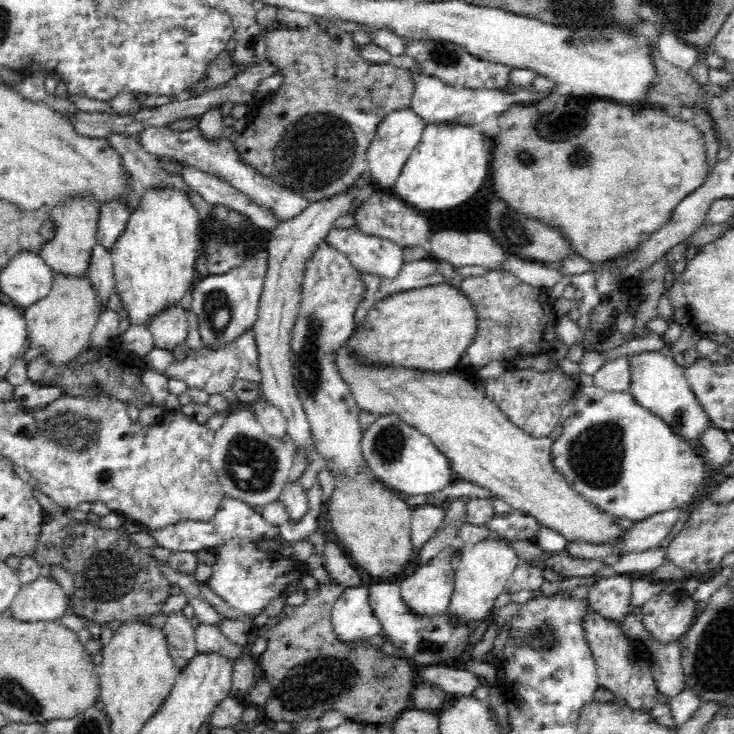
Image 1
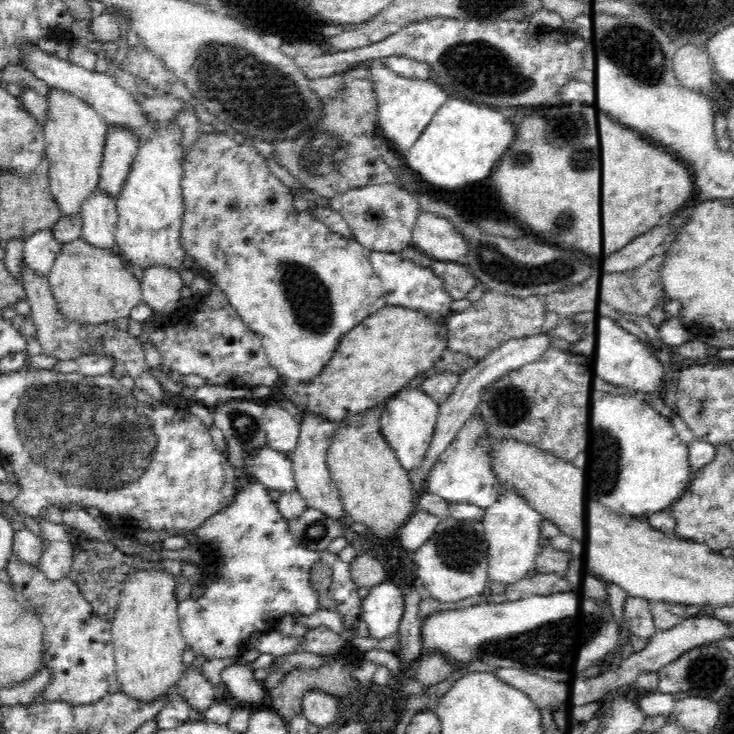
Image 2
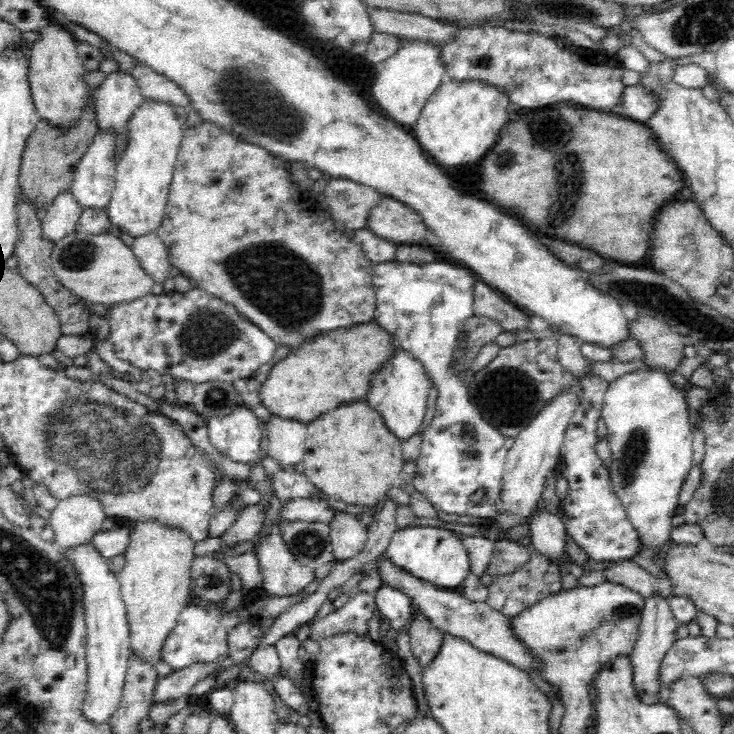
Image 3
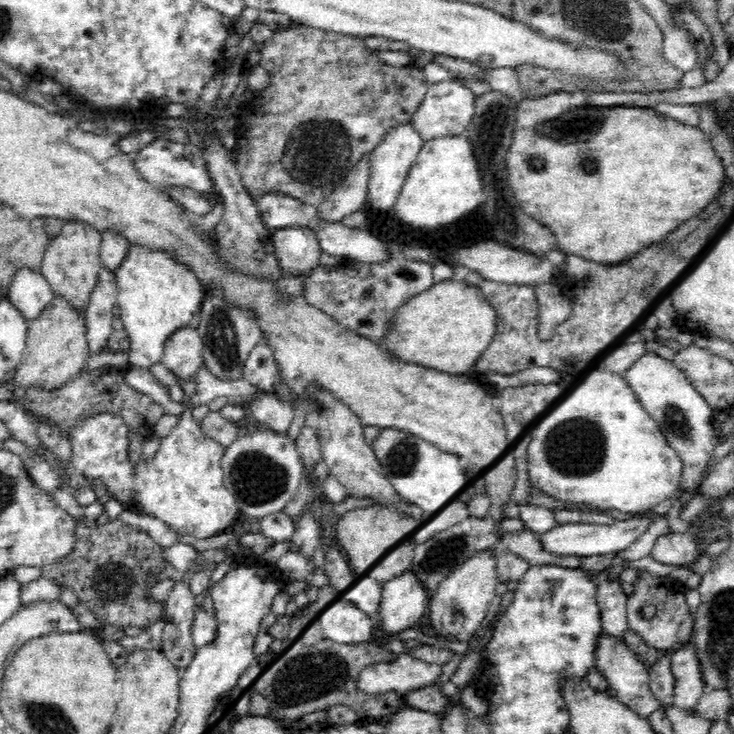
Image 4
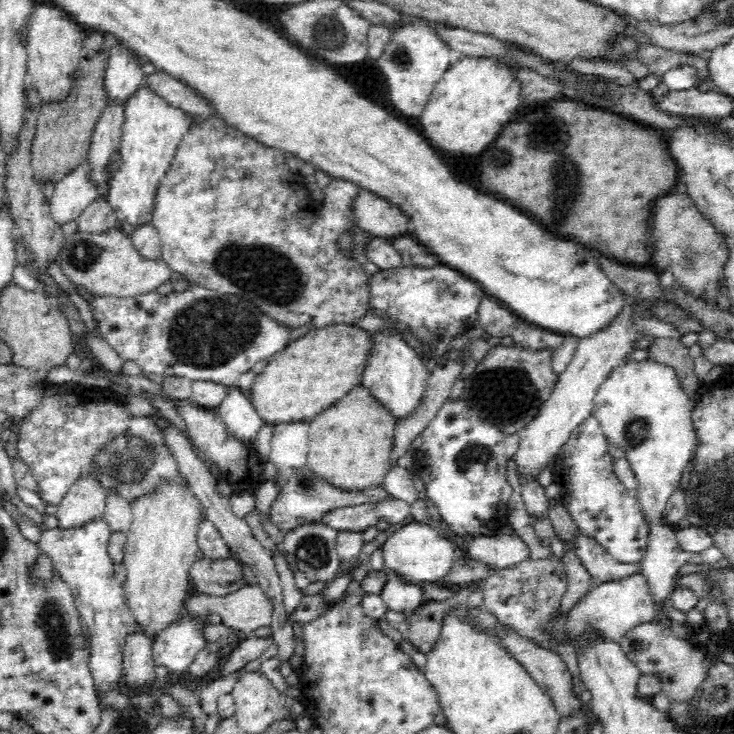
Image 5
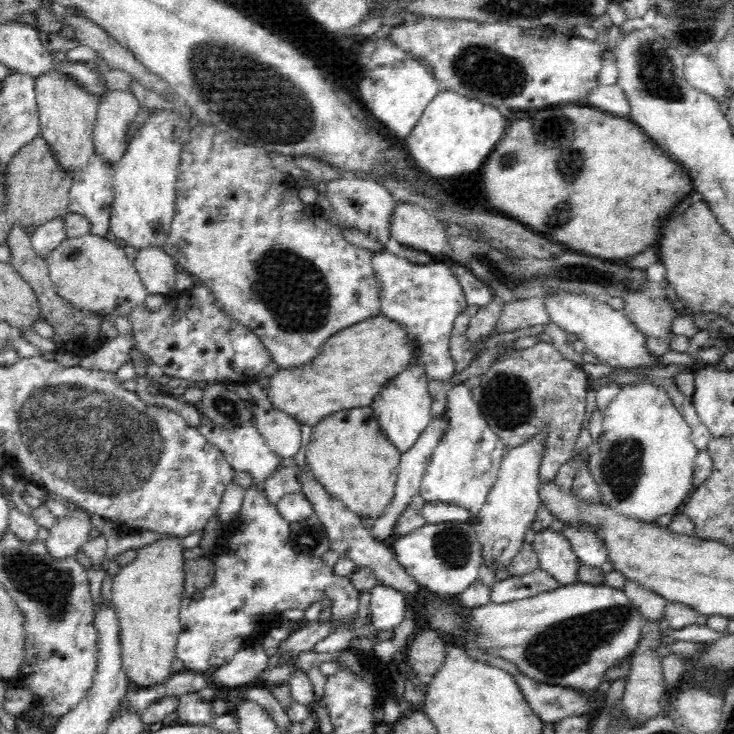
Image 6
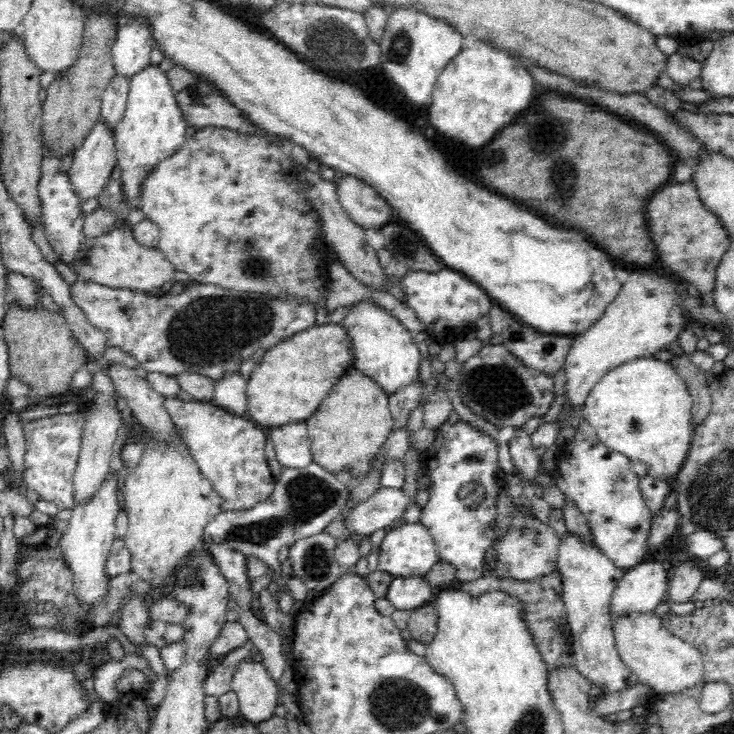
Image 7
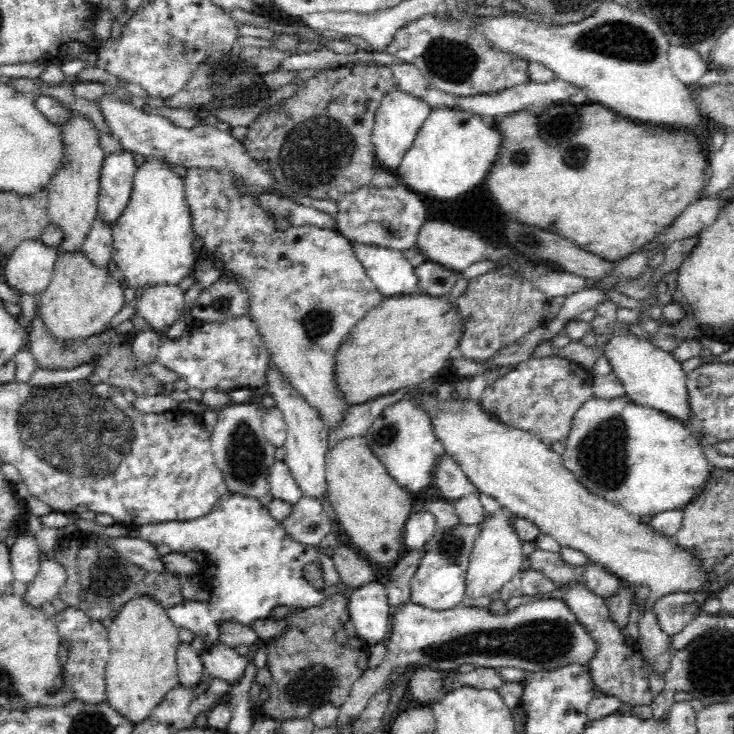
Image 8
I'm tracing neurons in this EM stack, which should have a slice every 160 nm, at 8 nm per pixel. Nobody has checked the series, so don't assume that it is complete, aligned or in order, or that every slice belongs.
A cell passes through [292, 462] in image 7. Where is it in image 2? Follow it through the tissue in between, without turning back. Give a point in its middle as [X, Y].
[282, 430]

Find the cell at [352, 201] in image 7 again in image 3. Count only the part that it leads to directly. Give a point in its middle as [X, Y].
[390, 221]

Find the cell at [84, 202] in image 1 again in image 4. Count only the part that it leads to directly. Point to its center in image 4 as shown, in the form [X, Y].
[72, 265]

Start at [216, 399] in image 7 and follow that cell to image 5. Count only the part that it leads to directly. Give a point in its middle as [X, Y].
[242, 419]

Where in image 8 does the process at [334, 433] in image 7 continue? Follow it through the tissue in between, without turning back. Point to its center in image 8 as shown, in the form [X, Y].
[372, 508]

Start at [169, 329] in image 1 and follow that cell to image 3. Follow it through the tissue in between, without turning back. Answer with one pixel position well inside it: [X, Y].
[149, 250]

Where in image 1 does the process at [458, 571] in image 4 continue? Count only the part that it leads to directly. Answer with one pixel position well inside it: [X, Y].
[485, 569]

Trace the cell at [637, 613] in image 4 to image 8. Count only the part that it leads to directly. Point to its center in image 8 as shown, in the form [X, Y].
[675, 612]

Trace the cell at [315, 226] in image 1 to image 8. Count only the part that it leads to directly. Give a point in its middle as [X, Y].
[308, 435]

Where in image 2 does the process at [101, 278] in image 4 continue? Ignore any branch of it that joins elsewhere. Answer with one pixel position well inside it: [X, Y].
[100, 213]

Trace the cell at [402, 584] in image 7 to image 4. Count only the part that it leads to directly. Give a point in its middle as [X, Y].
[342, 622]

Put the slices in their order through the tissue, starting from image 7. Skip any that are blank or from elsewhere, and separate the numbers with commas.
7, 5, 3, 6, 2, 8, 1, 4

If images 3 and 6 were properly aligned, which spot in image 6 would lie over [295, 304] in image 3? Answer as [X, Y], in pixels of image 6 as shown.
[295, 304]

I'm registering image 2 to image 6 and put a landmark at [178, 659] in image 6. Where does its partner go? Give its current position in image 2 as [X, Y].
[181, 659]

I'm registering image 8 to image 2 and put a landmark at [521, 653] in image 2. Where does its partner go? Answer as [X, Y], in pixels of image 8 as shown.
[508, 653]

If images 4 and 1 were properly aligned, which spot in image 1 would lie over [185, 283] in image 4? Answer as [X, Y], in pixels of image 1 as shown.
[182, 280]

